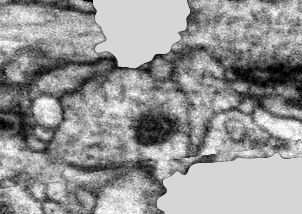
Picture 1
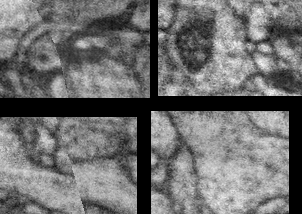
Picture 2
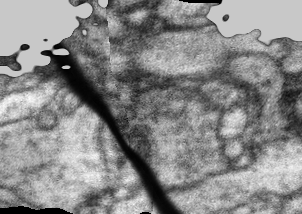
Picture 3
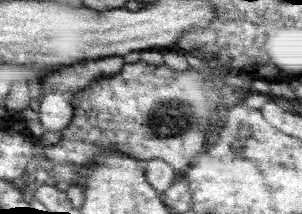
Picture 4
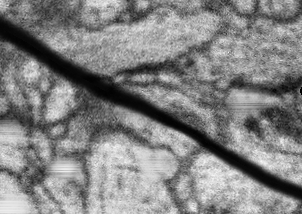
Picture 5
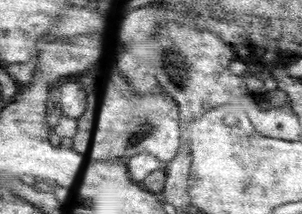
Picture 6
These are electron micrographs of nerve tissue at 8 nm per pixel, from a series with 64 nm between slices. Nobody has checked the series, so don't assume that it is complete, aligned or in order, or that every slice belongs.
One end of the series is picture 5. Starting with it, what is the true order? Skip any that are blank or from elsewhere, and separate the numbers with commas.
5, 4, 1, 3, 6, 2

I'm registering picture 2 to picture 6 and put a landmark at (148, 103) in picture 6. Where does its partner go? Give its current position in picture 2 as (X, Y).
(163, 84)

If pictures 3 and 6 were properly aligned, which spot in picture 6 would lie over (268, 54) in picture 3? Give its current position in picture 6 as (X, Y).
(48, 44)

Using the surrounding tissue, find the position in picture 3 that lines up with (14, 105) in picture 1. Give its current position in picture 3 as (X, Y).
(268, 121)

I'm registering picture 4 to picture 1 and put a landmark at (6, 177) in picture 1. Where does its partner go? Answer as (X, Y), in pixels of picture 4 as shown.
(15, 174)

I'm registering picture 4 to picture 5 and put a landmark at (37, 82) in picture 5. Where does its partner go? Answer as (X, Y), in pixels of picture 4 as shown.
(28, 99)

